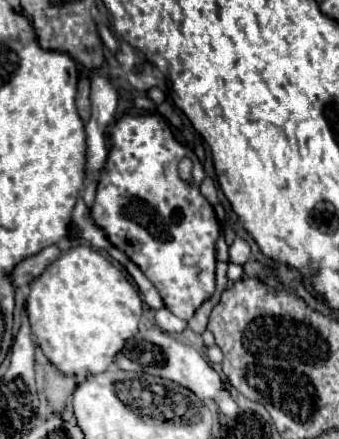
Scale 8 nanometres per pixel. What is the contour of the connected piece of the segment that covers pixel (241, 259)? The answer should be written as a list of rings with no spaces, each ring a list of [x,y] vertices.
[[[237,237],[235,243],[229,247],[229,255],[231,255],[231,263],[245,265],[247,259],[251,257],[251,245],[249,245],[245,239]]]

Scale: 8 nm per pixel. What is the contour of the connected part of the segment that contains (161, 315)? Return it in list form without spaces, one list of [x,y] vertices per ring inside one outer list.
[[[165,307],[157,311],[155,321],[157,321],[157,325],[159,325],[163,331],[167,331],[167,333],[183,333],[183,331],[189,329],[189,327],[187,327],[187,321],[175,317],[175,315],[173,315],[169,309],[165,309]]]

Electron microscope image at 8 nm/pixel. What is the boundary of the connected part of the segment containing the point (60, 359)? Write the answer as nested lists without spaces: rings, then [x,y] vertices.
[[[87,245],[63,251],[31,281],[27,315],[45,357],[65,375],[107,371],[141,319],[141,297],[107,257]]]

